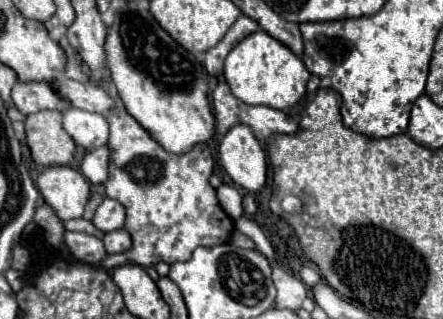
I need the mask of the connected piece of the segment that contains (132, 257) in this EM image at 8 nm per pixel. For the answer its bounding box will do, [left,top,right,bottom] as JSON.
[98,104,235,269]

